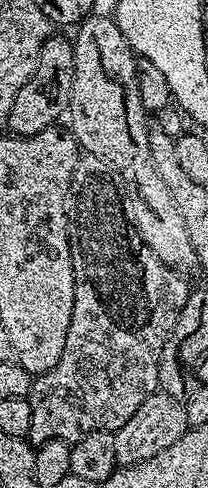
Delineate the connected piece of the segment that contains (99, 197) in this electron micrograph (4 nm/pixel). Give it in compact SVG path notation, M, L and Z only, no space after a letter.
M80 154L75 166L67 194L67 240L75 278L73 313L65 349L57 365L44 375L34 376L31 393L27 396L29 409L33 409L29 439L35 445L54 439L73 444L85 437L85 433L120 431L143 402L160 390L161 353L189 294L189 286L183 280L186 278L176 268L163 266L137 238L125 217L121 180L115 170L96 155Z

